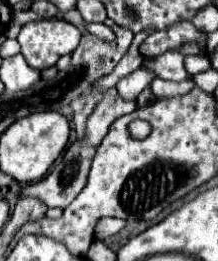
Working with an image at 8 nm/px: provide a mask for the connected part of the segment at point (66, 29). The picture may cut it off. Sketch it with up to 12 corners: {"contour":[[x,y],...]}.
{"contour":[[63,19],[25,23],[17,37],[39,71],[79,45]]}

